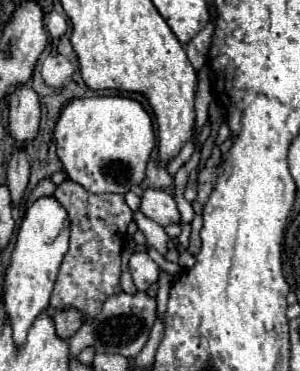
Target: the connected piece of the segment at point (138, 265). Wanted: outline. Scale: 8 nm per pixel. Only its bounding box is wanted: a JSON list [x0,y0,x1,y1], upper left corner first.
[129,252,159,292]

